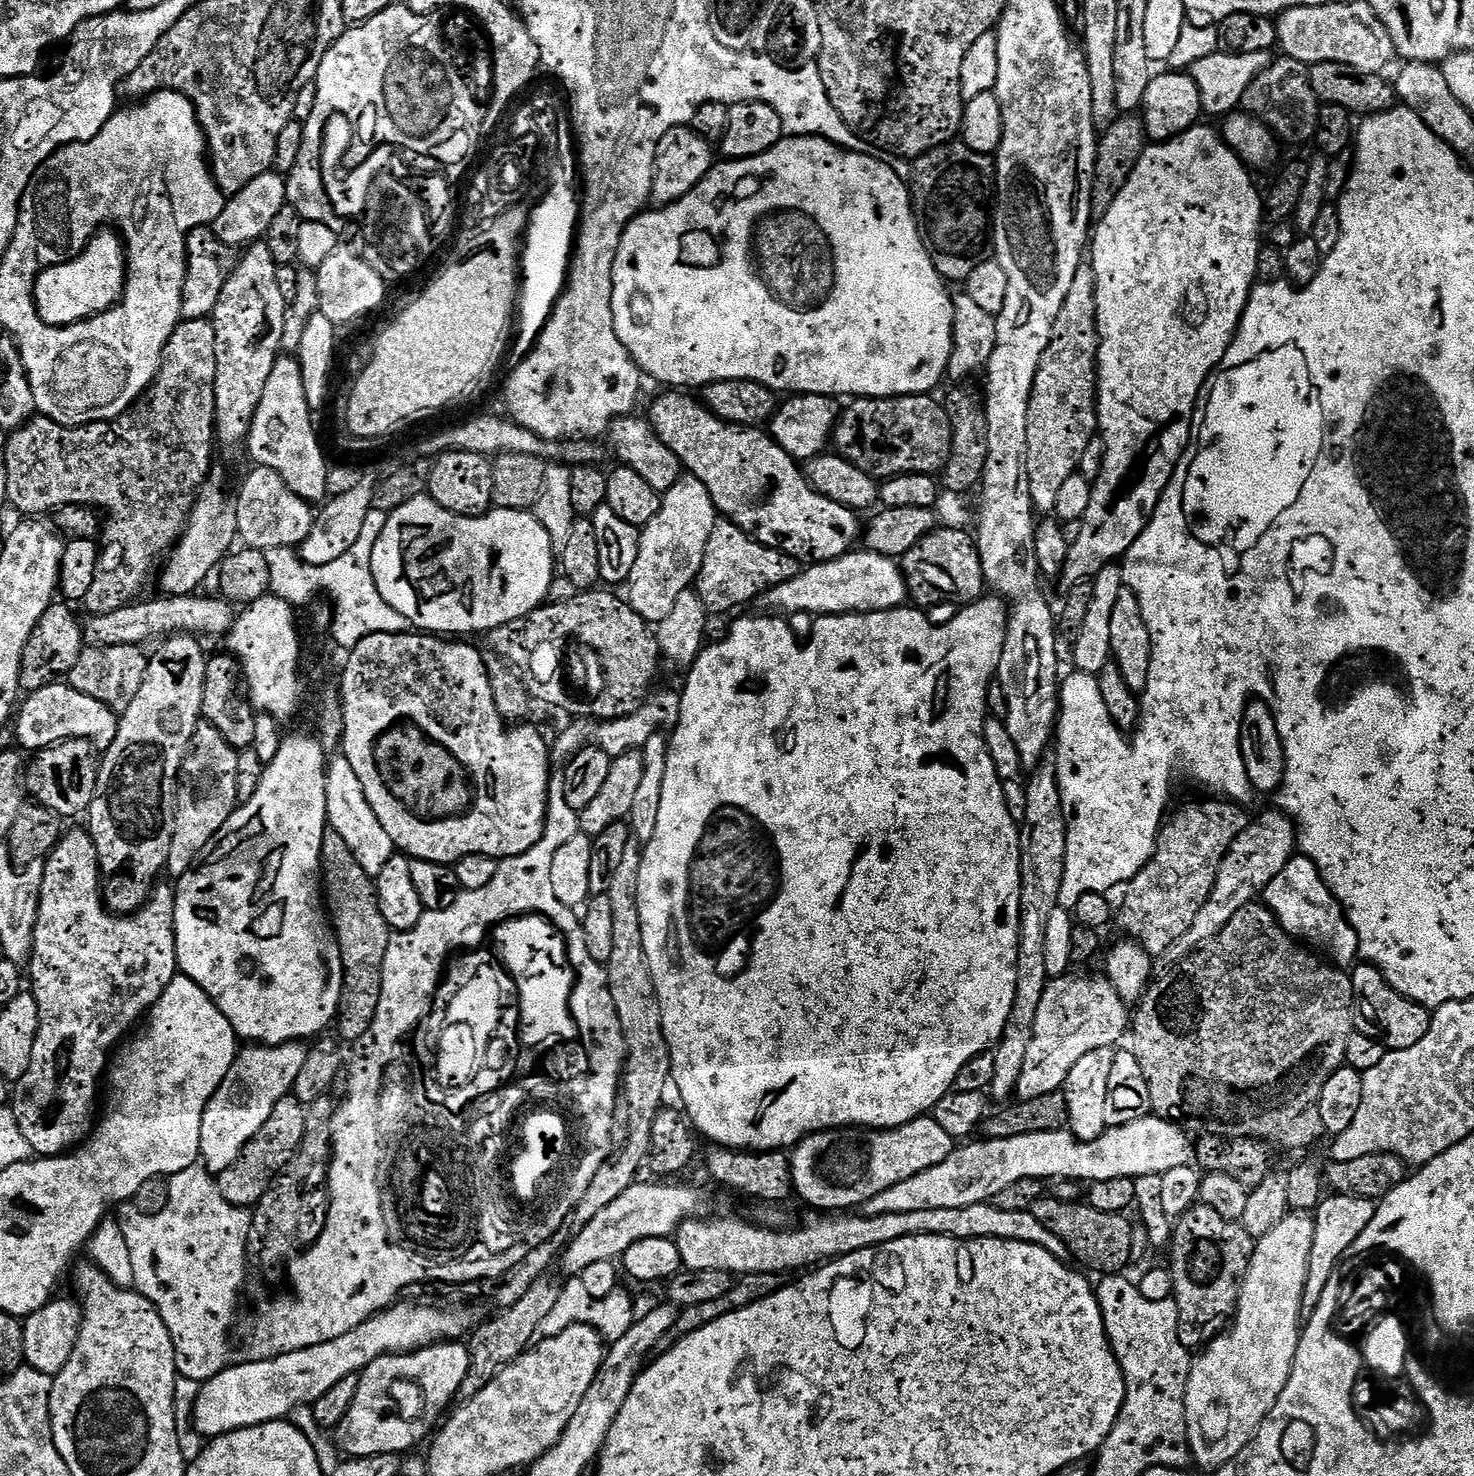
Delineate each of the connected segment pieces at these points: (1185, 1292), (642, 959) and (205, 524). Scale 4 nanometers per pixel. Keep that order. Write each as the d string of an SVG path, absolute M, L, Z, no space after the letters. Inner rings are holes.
M1202 1203L1189 1208L1175 1224L1170 1263L1172 1295L1178 1306L1180 1341L1196 1350L1221 1335L1235 1317L1240 1287L1252 1261L1254 1237L1243 1224L1222 1218L1218 1210Z
M630 842L622 857L619 869L614 873L614 882L610 882L608 897L613 911L613 937L614 951L606 965L608 973L608 985L610 986L610 998L614 998L614 1010L618 1010L618 1022L624 1039L624 1066L622 1069L622 1089L626 1092L630 1105L630 1138L627 1139L624 1148L619 1149L611 1158L605 1160L602 1166L598 1166L598 1174L594 1174L582 1202L574 1211L575 1227L582 1229L601 1210L606 1210L610 1202L614 1202L624 1191L630 1190L632 1184L637 1183L640 1167L649 1163L652 1155L650 1146L650 1134L654 1134L654 1118L658 1118L661 1108L665 1107L664 1091L670 1088L672 1078L672 1063L670 1062L670 1050L666 1042L666 1034L662 1030L662 1010L658 1002L658 994L654 990L654 978L650 974L650 966L646 958L646 946L642 946L642 918L638 918L638 870L640 869L641 845Z
M220 464L213 465L200 492L195 506L188 516L184 533L177 539L164 570L161 569L161 591L165 595L193 595L204 580L219 567L221 561L233 549L237 541L237 508L235 499L226 490L226 472Z

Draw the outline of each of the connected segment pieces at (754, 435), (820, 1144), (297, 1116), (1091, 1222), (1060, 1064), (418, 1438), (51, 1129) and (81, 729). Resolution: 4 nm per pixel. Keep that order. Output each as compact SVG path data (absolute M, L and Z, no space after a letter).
M668 390L665 396L660 396L652 404L652 416L650 415L650 423L652 428L658 434L658 438L662 438L662 442L666 442L666 446L670 446L670 450L674 450L674 454L678 454L683 471L687 475L698 478L698 482L702 482L702 486L706 486L706 490L710 490L710 498L714 502L717 513L723 519L729 520L732 524L737 524L746 535L758 541L760 544L770 546L779 552L790 554L790 558L800 561L801 565L820 564L821 562L830 562L837 560L840 556L846 556L849 552L857 547L858 541L862 536L862 520L857 513L846 506L838 506L838 502L830 502L830 498L826 498L822 494L818 494L818 490L814 490L808 484L808 479L804 476L803 467L794 458L790 458L790 454L786 454L786 450L782 450L782 446L778 446L778 442L774 442L767 431L761 430L759 427L747 428L745 424L728 424L722 418L718 418L713 412L705 408L699 399L691 400L691 395L685 394L680 390Z
M930 1114L897 1128L873 1130L853 1126L832 1128L828 1132L812 1132L790 1152L794 1192L810 1207L816 1208L812 1210L856 1210L874 1198L874 1194L882 1194L882 1190L890 1190L890 1186L898 1186L898 1182L906 1182L906 1178L914 1178L914 1174L922 1174L922 1170L930 1170L930 1166L946 1162L946 1158L950 1158L957 1147L953 1136L946 1134L946 1130L942 1130L942 1126L938 1126Z
M289 1094L280 1099L270 1118L266 1118L266 1126L262 1126L262 1130L258 1130L258 1134L246 1142L242 1154L234 1158L232 1165L219 1173L222 1196L236 1208L251 1209L256 1205L267 1194L269 1184L287 1166L290 1158L294 1158L298 1146L302 1146L307 1117L307 1107L297 1096Z
M1054 1194L1041 1196L1038 1202L1030 1209L1034 1218L1050 1230L1050 1234L1058 1234L1064 1245L1068 1247L1069 1257L1077 1265L1083 1266L1089 1273L1095 1274L1120 1274L1124 1267L1134 1260L1134 1224L1124 1214L1102 1214L1102 1210L1094 1210L1087 1202L1076 1200L1060 1200Z
M1069 974L1049 979L1046 990L1042 994L1042 1003L1038 1006L1038 1018L1034 1022L1034 1034L1030 1038L1030 1047L1026 1050L1026 1062L1022 1062L1022 1074L1016 1083L1014 1096L1017 1101L1042 1098L1042 1094L1061 1091L1070 1070L1074 1070L1074 1066L1078 1066L1079 1060L1086 1058L1090 1050L1112 1048L1123 1036L1125 1039L1130 1028L1129 1001L1122 999L1118 990L1114 990L1107 975L1099 975Z
M460 1342L378 1358L359 1373L354 1406L350 1406L350 1414L335 1429L334 1436L340 1439L341 1450L348 1452L344 1454L349 1457L359 1458L391 1452L405 1454L424 1439L425 1443L449 1411L448 1403L457 1399L467 1369L468 1349Z
M86 830L70 832L61 835L56 849L43 861L44 881L40 887L36 928L32 932L30 961L30 991L38 1002L40 1029L34 1042L30 1070L15 1081L10 1097L18 1126L22 1134L26 1134L26 1142L30 1142L33 1153L40 1158L59 1156L75 1149L93 1131L96 1083L99 1080L101 1083L109 1067L110 1053L129 1035L128 1027L156 1005L166 986L178 975L175 891L171 887L157 887L151 900L131 916L109 912L102 899L100 863L92 835Z
M57 682L23 697L14 718L15 743L21 749L43 750L63 740L88 740L97 749L107 750L118 734L119 725L117 713L98 702L98 698L78 694L78 690L71 688L68 683Z

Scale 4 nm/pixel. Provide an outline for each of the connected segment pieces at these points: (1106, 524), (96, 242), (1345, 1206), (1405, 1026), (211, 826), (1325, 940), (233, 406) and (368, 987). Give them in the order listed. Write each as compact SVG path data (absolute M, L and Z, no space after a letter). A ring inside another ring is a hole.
M1197 126L1172 140L1156 142L1145 147L1138 166L1134 166L1126 186L1122 186L1122 194L1114 198L1114 206L1110 206L1110 210L1106 210L1106 214L1095 221L1094 231L1090 236L1090 263L1094 270L1096 303L1096 422L1098 436L1105 444L1105 452L1101 460L1100 475L1095 477L1092 485L1090 506L1083 518L1082 534L1079 535L1078 542L1068 546L1068 557L1062 573L1065 585L1083 584L1089 578L1095 578L1107 564L1119 561L1128 553L1130 546L1134 546L1134 542L1148 524L1148 517L1155 512L1182 458L1188 439L1192 436L1192 415L1196 412L1200 391L1204 389L1208 376L1222 362L1232 339L1236 337L1240 320L1244 317L1248 305L1248 296L1258 280L1256 267L1262 247L1260 219L1265 219L1266 213L1261 189L1256 189L1251 174L1253 175L1244 161L1224 143L1217 129L1215 132L1212 128Z
M101 230L92 237L88 247L78 258L41 272L36 280L36 313L40 315L44 324L55 328L65 328L80 320L89 320L91 316L98 316L119 304L121 296L124 295L125 279L126 249L124 241L115 231Z
M1325 1195L1314 1213L1314 1246L1310 1246L1310 1262L1306 1274L1306 1286L1302 1294L1300 1315L1310 1318L1314 1310L1318 1310L1318 1302L1326 1299L1326 1284L1332 1276L1337 1275L1340 1259L1351 1253L1354 1242L1358 1242L1358 1234L1370 1226L1370 1218L1374 1218L1376 1204L1361 1196Z
M1357 963L1350 975L1354 986L1352 1026L1355 1031L1366 1034L1366 1038L1374 1038L1374 1042L1382 1042L1385 1050L1390 1052L1406 1050L1426 1038L1432 1025L1432 1012L1418 1002L1398 994L1398 990L1394 990L1394 986L1386 982L1375 964Z
M202 722L194 730L192 745L180 771L180 797L174 826L174 842L170 846L167 875L173 878L192 871L202 853L216 839L238 807L238 758L240 752L214 726Z
M1293 855L1286 866L1282 866L1282 874L1278 874L1278 878L1264 887L1262 900L1276 915L1281 928L1287 930L1295 940L1311 946L1337 966L1352 966L1357 963L1360 955L1358 934L1354 934L1354 926L1350 926L1343 906L1336 901L1336 895L1309 856Z
M252 242L236 261L236 268L230 274L222 294L218 294L218 306L214 306L211 314L214 334L216 335L216 353L218 354L218 370L214 380L214 398L216 399L216 434L219 443L243 445L252 428L252 419L258 410L258 402L262 402L262 394L266 390L266 382L270 379L270 370L274 370L274 362L282 355L282 322L286 322L288 303L282 300L278 290L277 265L274 254L270 254L267 242Z
M329 827L322 838L322 896L336 940L340 944L344 981L342 982L342 998L338 1013L341 1041L363 1041L365 1034L374 1026L374 1014L378 1014L378 1002L382 998L382 962L386 962L386 946L390 942L393 929L388 927L386 918L382 918L382 910L376 893L376 882L373 877L362 870L358 858L354 858L354 850L338 834L338 830Z

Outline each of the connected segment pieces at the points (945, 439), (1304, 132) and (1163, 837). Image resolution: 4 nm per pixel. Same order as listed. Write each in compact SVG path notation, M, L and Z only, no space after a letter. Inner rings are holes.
M932 394L922 396L870 396L856 398L848 409L839 413L834 433L835 455L854 462L866 474L875 476L881 481L892 476L905 476L911 472L936 474L943 469L950 458L952 449L952 423L948 417L948 409L943 403L936 401Z
M1289 56L1275 57L1272 64L1250 82L1240 99L1241 109L1247 115L1262 121L1281 143L1309 143L1316 135L1320 103L1314 94L1313 86L1310 85L1308 69L1306 64L1290 59Z
M1224 798L1208 799L1212 800L1196 800L1193 804L1184 804L1176 813L1173 811L1165 819L1150 862L1146 862L1140 873L1133 880L1128 881L1126 885L1128 893L1124 896L1124 905L1121 908L1119 905L1118 924L1120 920L1120 928L1124 931L1121 933L1141 944L1153 958L1167 954L1180 941L1182 934L1186 934L1186 930L1194 926L1194 918L1198 918L1198 910L1206 906L1214 890L1214 882L1221 862L1228 855L1230 846L1236 841L1238 834L1242 834L1242 830L1246 830L1250 822L1250 816L1236 805L1239 803L1229 802Z

